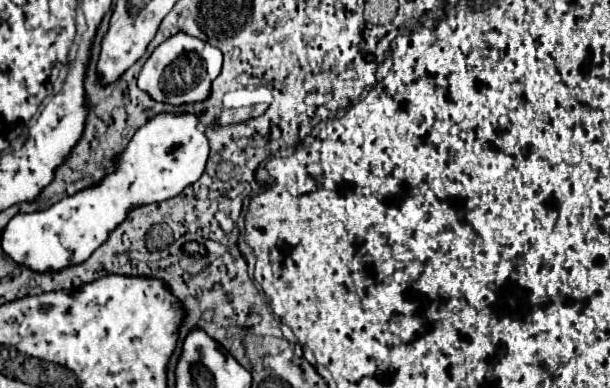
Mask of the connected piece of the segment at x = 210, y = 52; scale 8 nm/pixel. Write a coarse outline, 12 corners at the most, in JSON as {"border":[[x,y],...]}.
{"border":[[177,33],[151,53],[137,85],[173,107],[205,101],[217,47]]}

